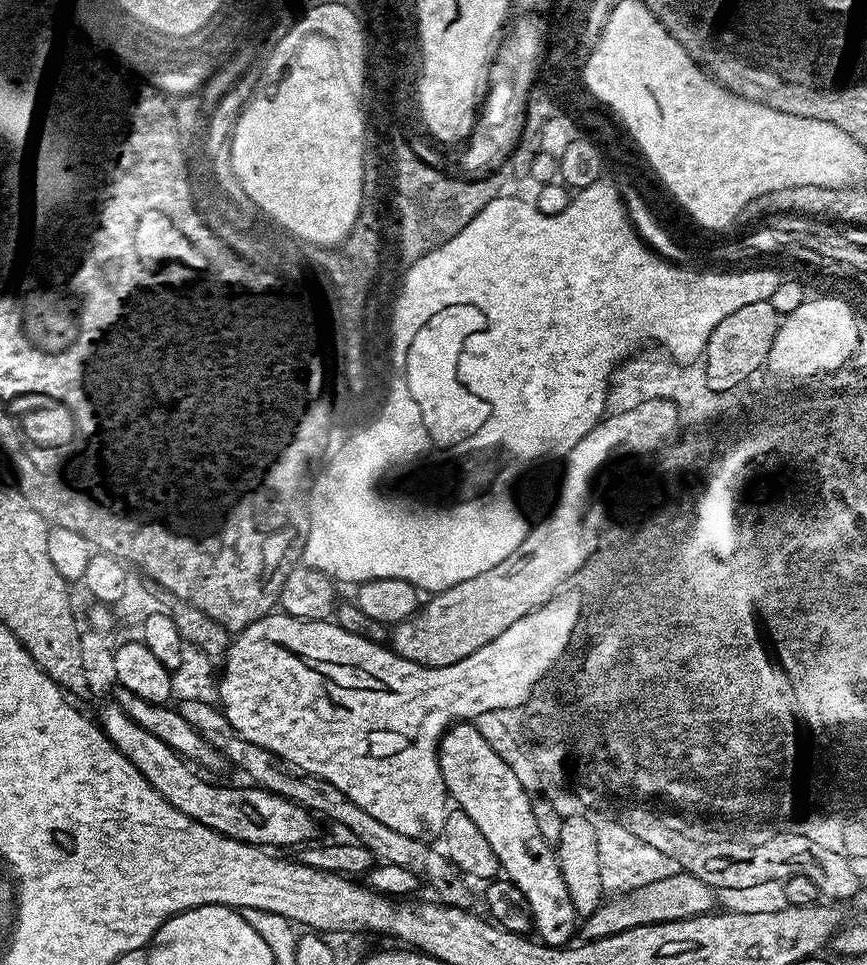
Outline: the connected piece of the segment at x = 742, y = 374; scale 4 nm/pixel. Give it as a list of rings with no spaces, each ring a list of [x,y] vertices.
[[[769,300],[752,302],[722,318],[718,326],[711,331],[702,355],[704,377],[709,390],[718,394],[736,389],[739,381],[751,374],[754,367],[765,364],[770,346],[777,336],[779,321],[780,315]]]

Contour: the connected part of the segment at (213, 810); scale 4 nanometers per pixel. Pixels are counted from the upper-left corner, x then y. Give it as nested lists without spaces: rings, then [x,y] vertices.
[[[114,702],[101,706],[98,723],[108,741],[134,765],[138,774],[142,774],[142,778],[146,778],[146,782],[150,782],[150,786],[158,790],[174,810],[186,814],[186,818],[194,818],[194,822],[223,836],[241,840],[243,844],[263,846],[268,850],[295,849],[317,839],[317,817],[307,808],[259,786],[227,788],[224,784],[203,780],[189,761],[170,750],[166,742],[154,738],[150,730],[138,726],[134,718],[127,716]]]

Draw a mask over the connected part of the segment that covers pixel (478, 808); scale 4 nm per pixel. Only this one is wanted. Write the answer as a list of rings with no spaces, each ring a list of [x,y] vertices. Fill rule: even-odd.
[[[458,722],[445,732],[440,740],[439,766],[445,791],[482,830],[497,856],[503,875],[517,886],[528,902],[532,926],[539,941],[548,947],[565,947],[577,933],[578,917],[555,849],[536,824],[531,795],[470,722]]]

